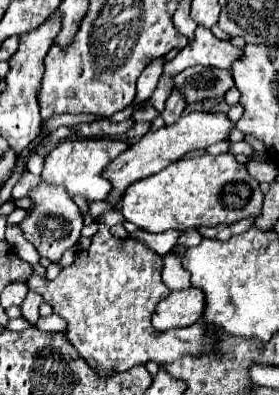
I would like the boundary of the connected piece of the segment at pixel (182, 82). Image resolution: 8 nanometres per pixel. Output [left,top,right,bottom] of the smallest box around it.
[173,66,233,104]

